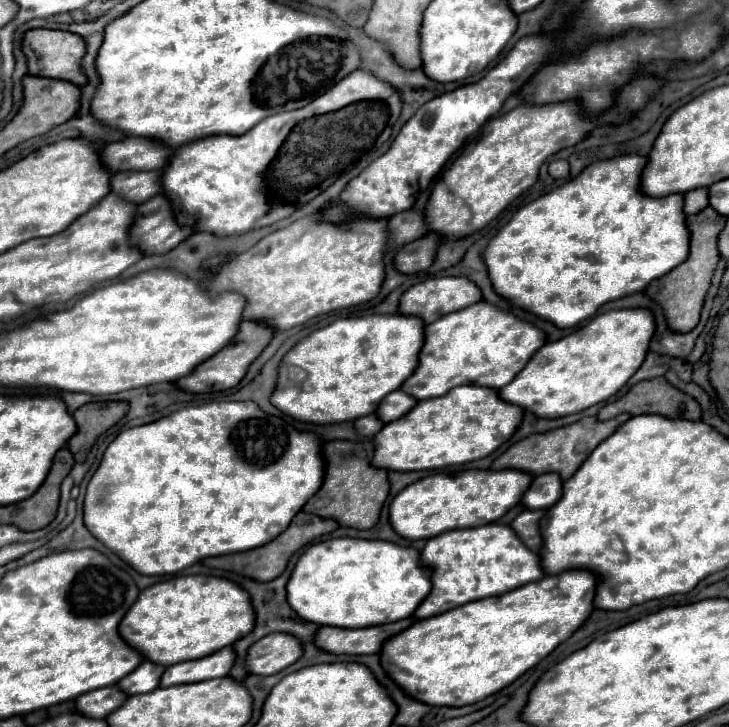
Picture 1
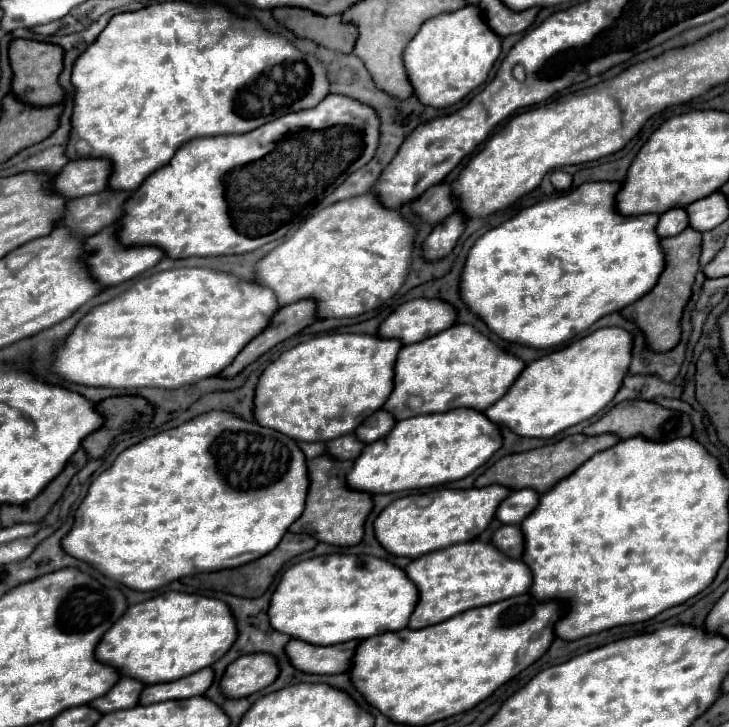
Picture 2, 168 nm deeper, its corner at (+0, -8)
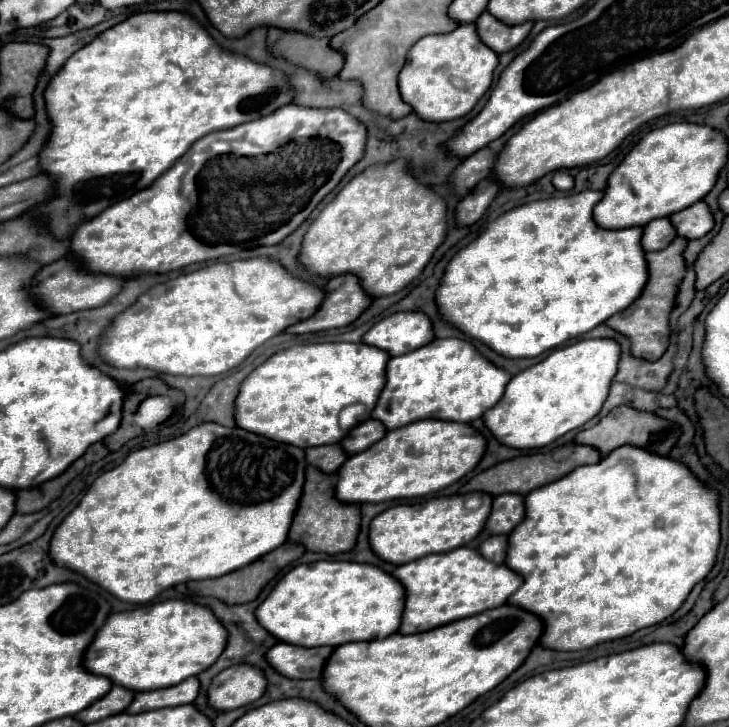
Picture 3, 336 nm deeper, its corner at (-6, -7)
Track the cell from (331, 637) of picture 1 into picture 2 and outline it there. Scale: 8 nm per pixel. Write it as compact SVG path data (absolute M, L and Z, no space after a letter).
M290 639L286 645L286 655L298 671L316 673L316 675L334 675L350 667L358 643L360 641L346 641L346 643L322 647L322 645L310 645L298 639Z

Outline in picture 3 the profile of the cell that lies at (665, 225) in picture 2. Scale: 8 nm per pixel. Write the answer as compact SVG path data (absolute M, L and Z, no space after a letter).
M656 218L644 226L642 246L646 252L664 250L676 238L676 228L672 226L670 218Z

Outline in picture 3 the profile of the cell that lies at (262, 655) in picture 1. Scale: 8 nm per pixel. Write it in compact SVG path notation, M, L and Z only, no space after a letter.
M234 664L210 684L208 702L216 710L234 710L256 702L266 692L266 676L258 666Z

